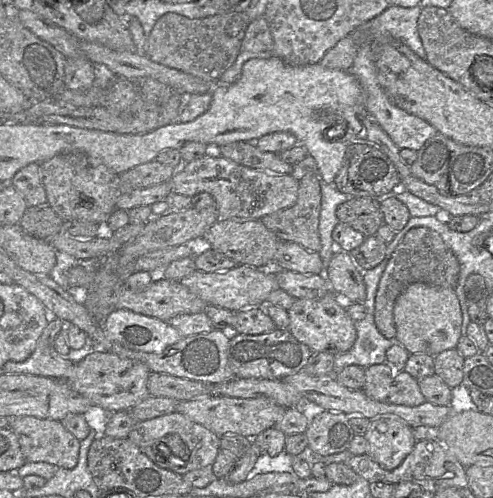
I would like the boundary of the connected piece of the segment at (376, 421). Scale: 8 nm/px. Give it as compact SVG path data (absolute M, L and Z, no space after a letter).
M395 415L371 419L363 436L368 442L367 454L386 470L398 467L416 444L411 427Z

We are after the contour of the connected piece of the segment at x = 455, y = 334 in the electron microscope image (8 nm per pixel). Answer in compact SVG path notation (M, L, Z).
M413 283L399 295L394 306L395 340L410 354L436 356L457 346L462 336L462 320L459 299L454 289Z

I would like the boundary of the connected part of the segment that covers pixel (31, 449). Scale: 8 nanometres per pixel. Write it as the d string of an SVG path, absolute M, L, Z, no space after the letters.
M17 417L10 420L9 428L16 434L26 462L46 462L58 468L72 469L78 463L80 440L60 421L36 417Z

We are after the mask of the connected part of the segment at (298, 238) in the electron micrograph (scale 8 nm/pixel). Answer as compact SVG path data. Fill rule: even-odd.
M307 171L299 181L296 203L284 210L264 216L261 222L281 241L291 241L308 251L319 252L319 217L321 180L316 172Z

